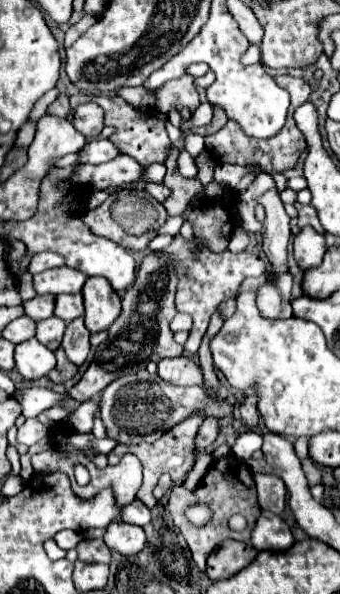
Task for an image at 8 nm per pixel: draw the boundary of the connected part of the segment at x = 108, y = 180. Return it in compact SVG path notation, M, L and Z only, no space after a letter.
M117 155L103 165L81 165L77 173L73 173L73 183L81 183L91 187L93 191L105 191L109 187L121 187L125 183L137 183L141 177L141 167L133 157Z

